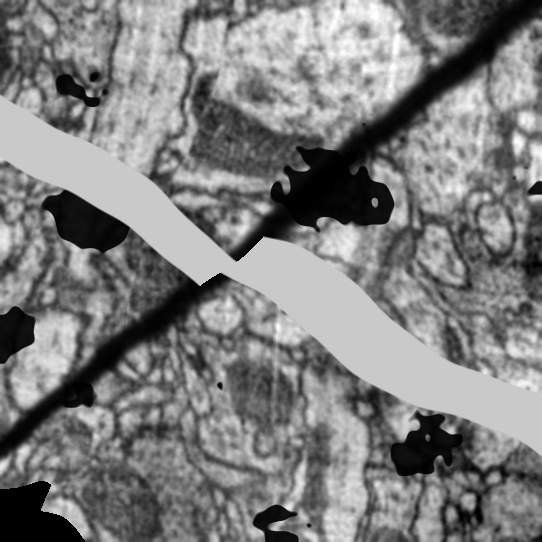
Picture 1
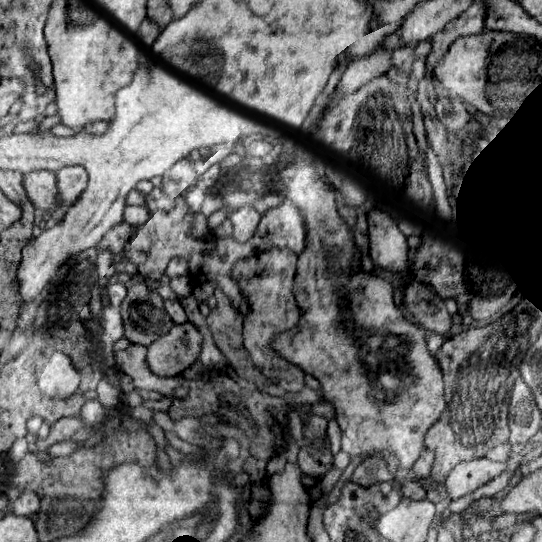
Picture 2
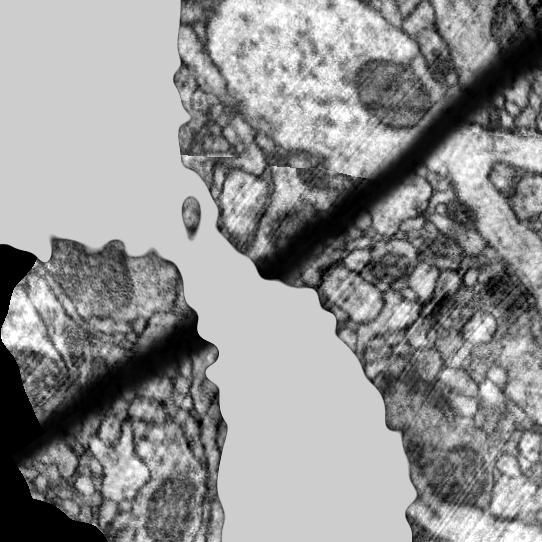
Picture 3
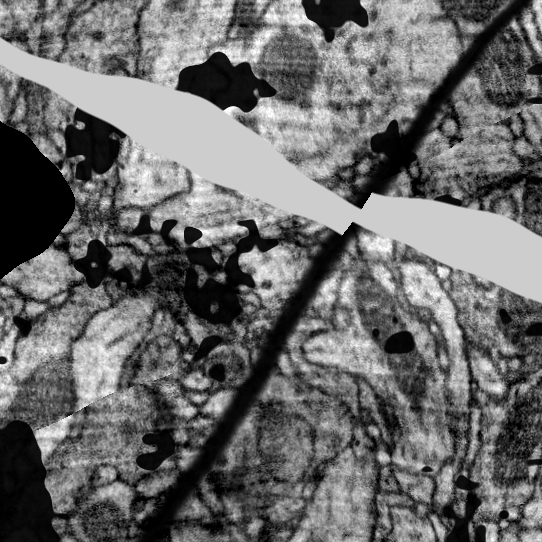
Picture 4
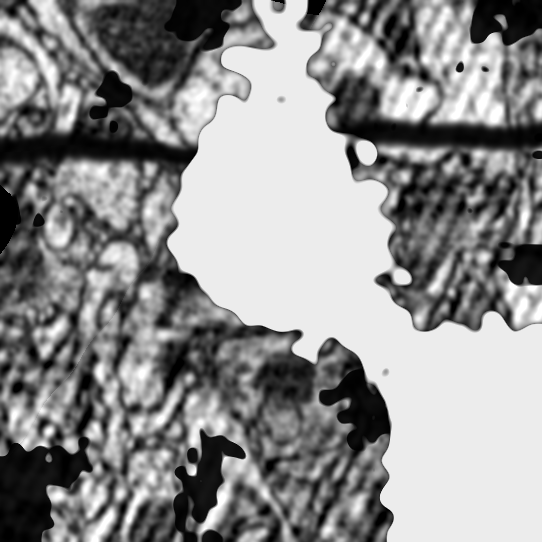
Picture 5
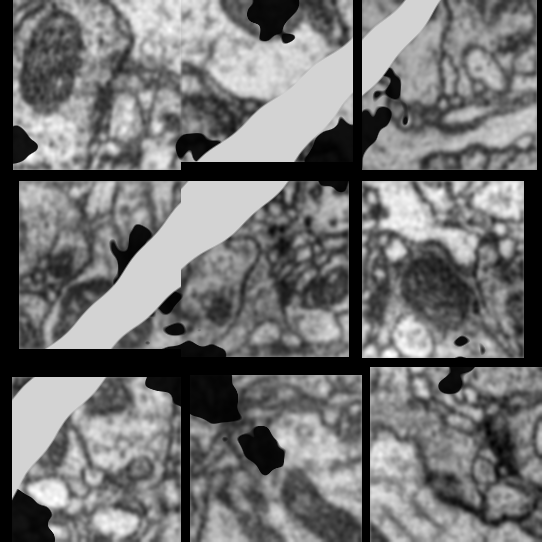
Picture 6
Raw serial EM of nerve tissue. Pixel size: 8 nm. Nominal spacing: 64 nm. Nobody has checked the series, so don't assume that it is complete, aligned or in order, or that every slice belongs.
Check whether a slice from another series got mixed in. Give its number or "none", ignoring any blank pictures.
none

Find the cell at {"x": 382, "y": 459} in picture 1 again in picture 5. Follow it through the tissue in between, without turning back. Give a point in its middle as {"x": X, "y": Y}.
{"x": 175, "y": 432}

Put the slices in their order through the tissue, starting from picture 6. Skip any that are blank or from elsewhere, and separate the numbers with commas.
6, 2, 3, 4, 5, 1

